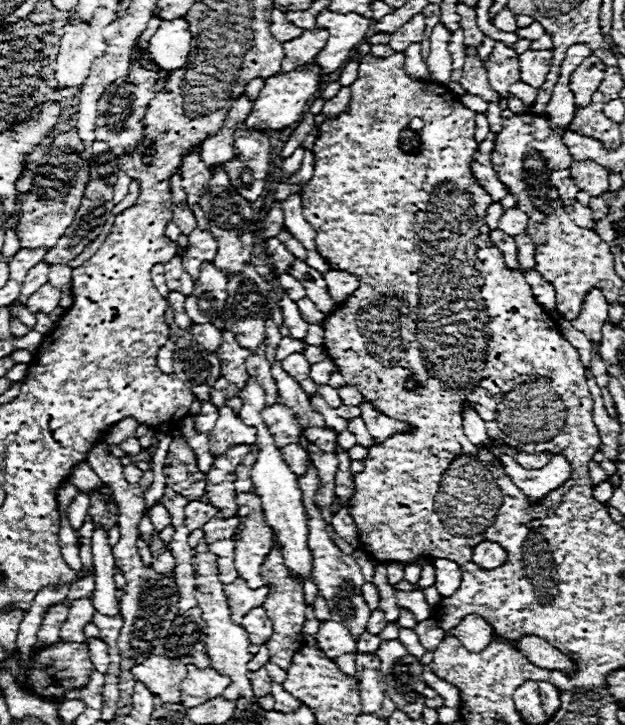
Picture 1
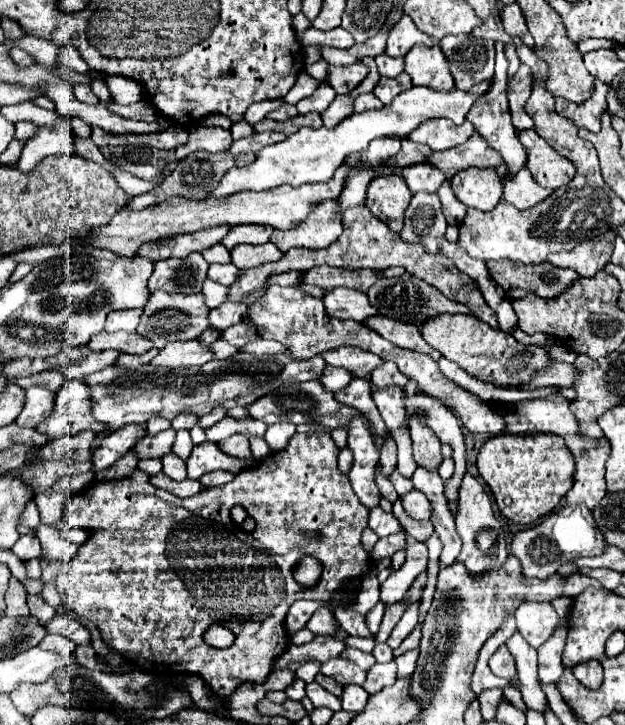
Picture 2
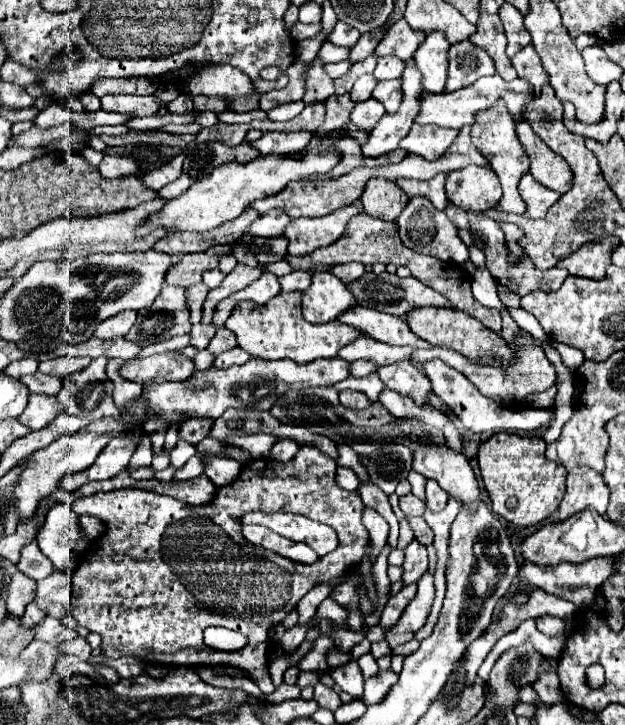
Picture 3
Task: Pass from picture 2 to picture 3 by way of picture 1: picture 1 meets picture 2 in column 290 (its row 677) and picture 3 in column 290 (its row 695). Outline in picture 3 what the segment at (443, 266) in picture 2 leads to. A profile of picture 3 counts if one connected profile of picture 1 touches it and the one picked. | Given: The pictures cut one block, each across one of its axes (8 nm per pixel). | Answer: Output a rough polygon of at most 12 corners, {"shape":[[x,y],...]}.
{"shape":[[352,216],[334,244],[284,260],[292,268],[316,264],[402,266],[414,250],[396,224]]}

